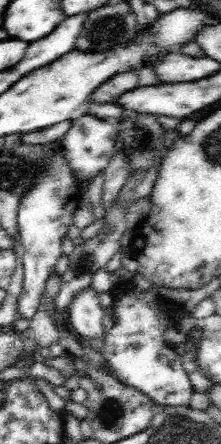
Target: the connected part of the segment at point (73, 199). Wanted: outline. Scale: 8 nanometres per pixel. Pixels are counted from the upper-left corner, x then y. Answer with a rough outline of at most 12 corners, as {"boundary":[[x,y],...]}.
{"boundary":[[55,161],[21,199],[19,319],[31,321],[77,210],[77,176]]}

